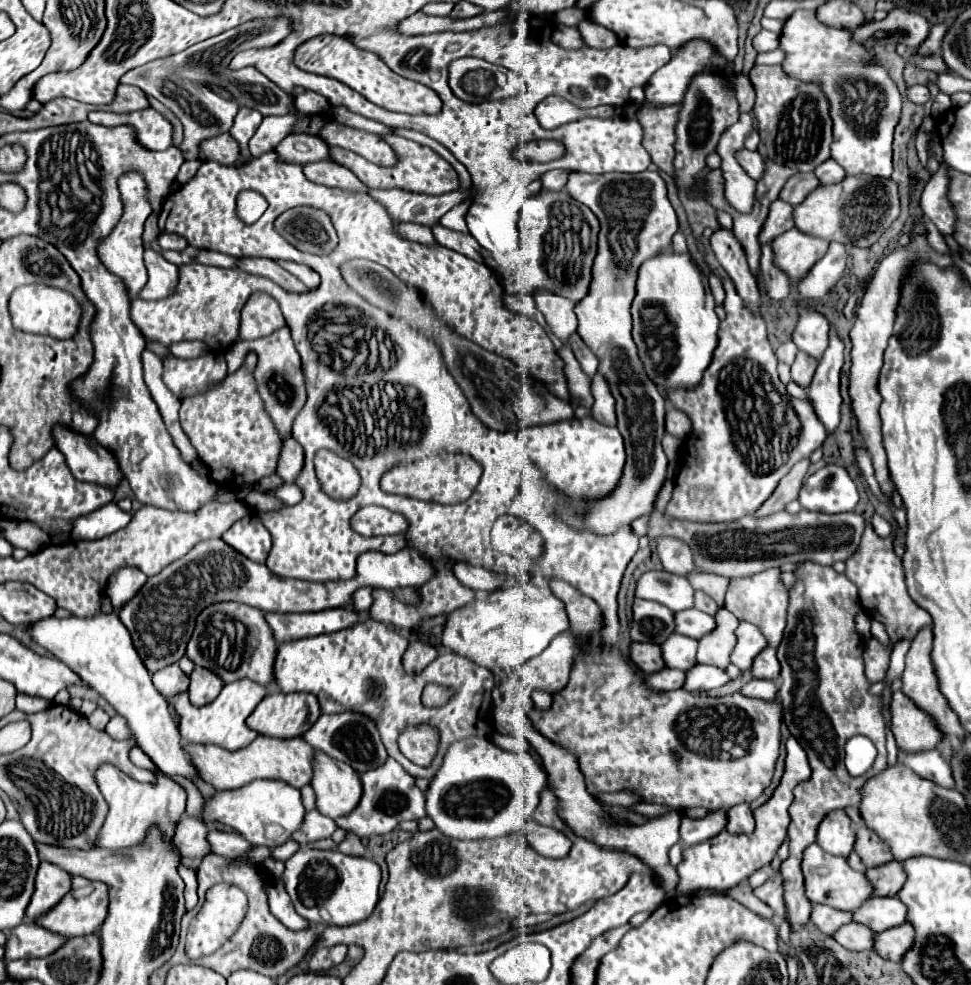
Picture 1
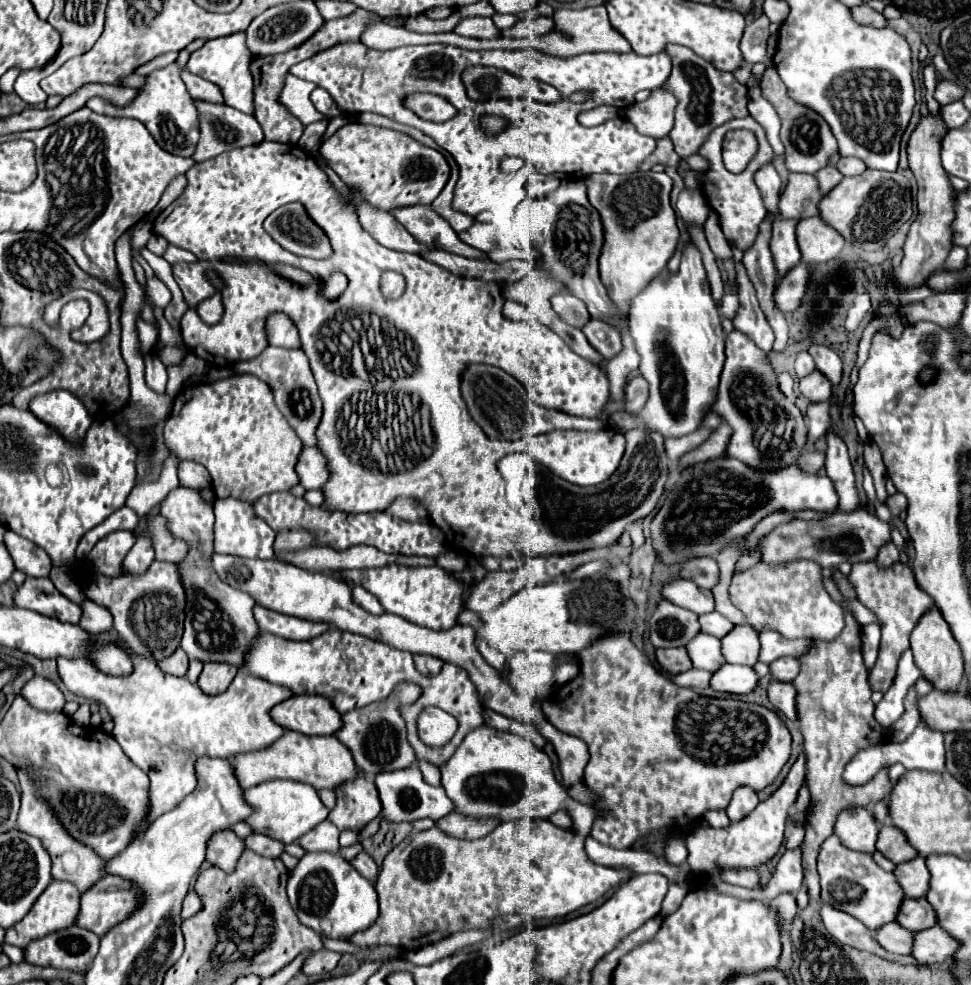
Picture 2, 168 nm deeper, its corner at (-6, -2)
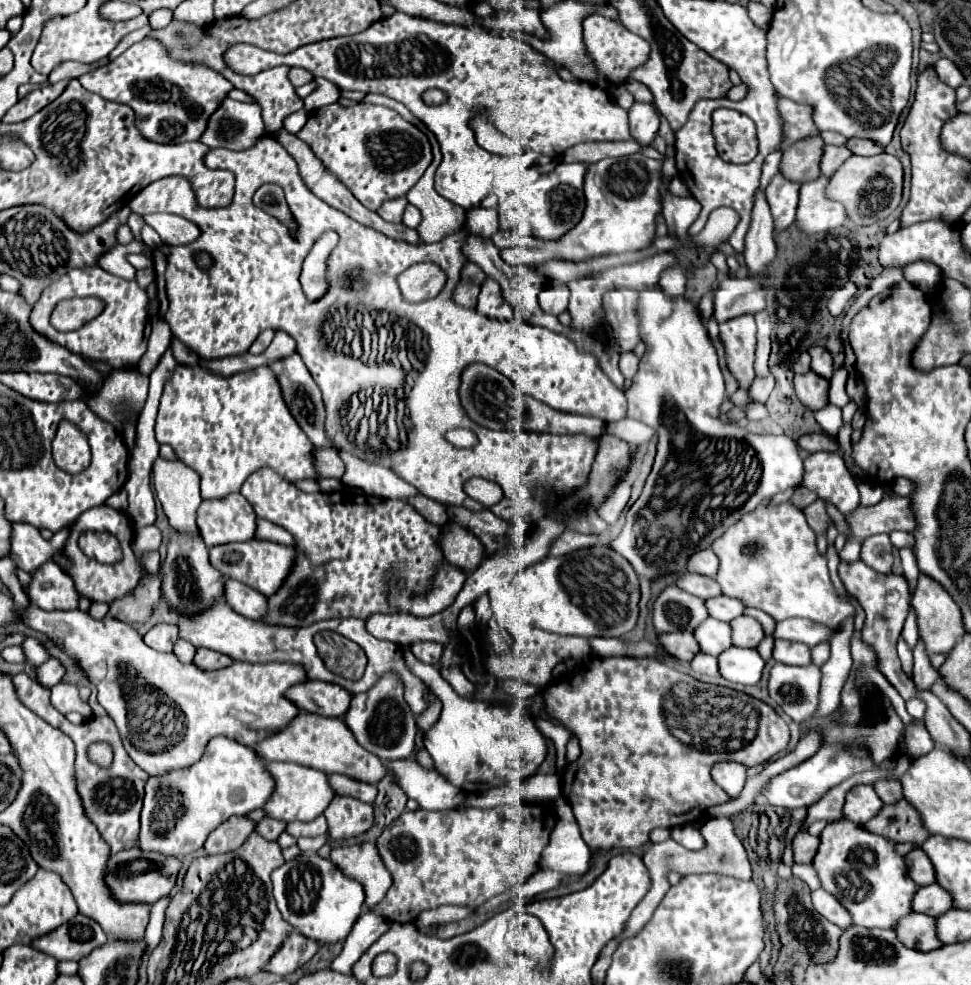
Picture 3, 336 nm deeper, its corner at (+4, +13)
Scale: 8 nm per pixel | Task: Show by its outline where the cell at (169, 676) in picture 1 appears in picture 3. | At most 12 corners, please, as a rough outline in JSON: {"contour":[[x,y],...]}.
{"contour":[[176,625],[152,627],[144,635],[146,645],[170,653]]}

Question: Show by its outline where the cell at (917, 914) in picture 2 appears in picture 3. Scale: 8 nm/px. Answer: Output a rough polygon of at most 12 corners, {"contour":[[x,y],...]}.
{"contour":[[938,883],[918,887],[912,911],[932,917],[952,907]]}

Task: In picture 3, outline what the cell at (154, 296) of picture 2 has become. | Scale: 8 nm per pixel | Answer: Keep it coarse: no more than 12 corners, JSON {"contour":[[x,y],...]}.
{"contour":[[142,241],[116,245],[98,261],[104,271],[122,279],[136,279],[126,252],[150,249]]}

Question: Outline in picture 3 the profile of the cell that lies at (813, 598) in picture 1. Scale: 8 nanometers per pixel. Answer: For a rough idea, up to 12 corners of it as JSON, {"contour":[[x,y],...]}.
{"contour":[[830,643],[812,647],[812,665],[824,665],[830,655]]}

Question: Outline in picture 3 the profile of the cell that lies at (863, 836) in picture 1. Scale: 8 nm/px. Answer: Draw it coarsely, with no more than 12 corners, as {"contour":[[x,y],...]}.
{"contour":[[904,799],[884,805],[866,829],[894,843],[930,835]]}

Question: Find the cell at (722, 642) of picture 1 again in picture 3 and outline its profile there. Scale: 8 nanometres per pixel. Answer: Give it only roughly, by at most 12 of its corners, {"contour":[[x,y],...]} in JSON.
{"contour":[[746,615],[730,621],[732,645],[756,647],[760,623]]}

